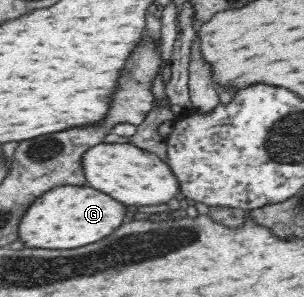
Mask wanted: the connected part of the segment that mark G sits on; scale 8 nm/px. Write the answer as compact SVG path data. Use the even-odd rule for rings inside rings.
M57 186L28 207L18 227L18 239L31 249L77 249L111 235L125 217L125 205L91 186Z

